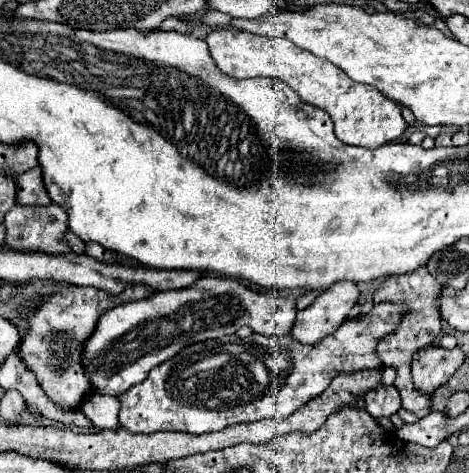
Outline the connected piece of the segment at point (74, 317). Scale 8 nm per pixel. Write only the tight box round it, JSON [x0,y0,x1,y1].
[18,284,154,410]

